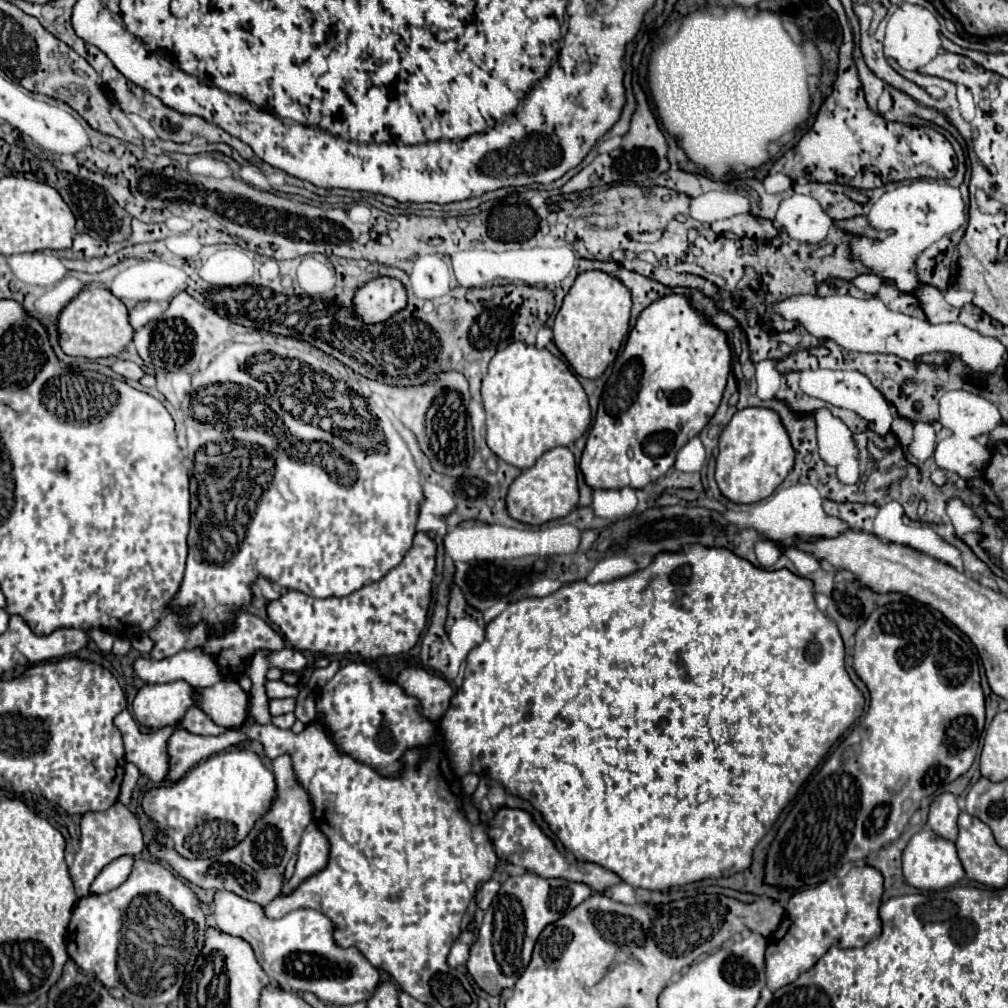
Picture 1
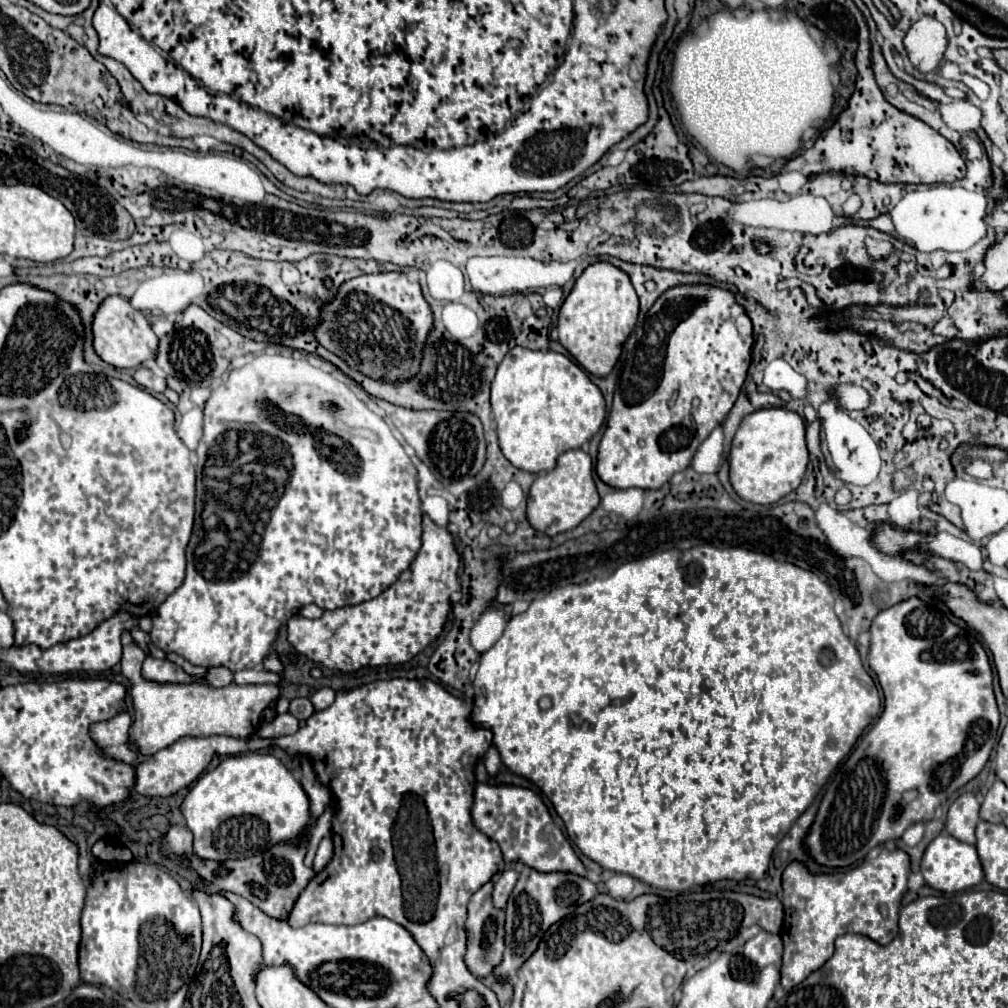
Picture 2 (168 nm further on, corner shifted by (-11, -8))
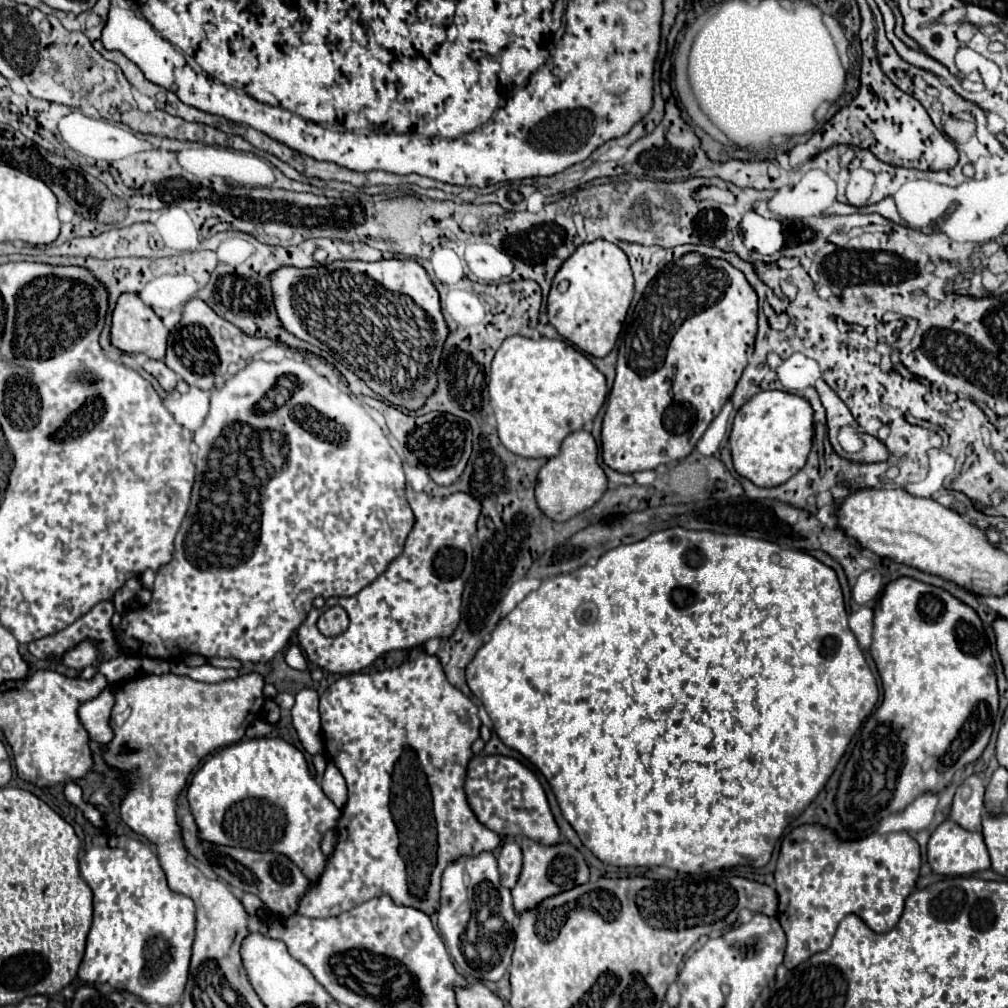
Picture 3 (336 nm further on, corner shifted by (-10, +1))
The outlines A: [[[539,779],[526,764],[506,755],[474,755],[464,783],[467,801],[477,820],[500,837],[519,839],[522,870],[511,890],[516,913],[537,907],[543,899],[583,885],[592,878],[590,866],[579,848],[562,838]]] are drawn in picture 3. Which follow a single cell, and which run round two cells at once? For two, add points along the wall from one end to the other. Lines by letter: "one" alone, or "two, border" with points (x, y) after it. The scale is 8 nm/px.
A: two, border (518, 838), (526, 835), (542, 843), (556, 843), (562, 839)

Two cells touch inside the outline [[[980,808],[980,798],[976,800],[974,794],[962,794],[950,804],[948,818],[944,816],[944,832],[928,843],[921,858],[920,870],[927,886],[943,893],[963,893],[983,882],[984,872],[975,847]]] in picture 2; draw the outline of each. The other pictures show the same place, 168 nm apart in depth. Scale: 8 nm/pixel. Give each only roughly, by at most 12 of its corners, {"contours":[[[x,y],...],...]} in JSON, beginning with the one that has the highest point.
{"contours":[[[958,796],[944,816],[944,832],[975,845],[980,798]],[[945,832],[928,843],[920,870],[943,893],[985,879],[975,845]]]}

